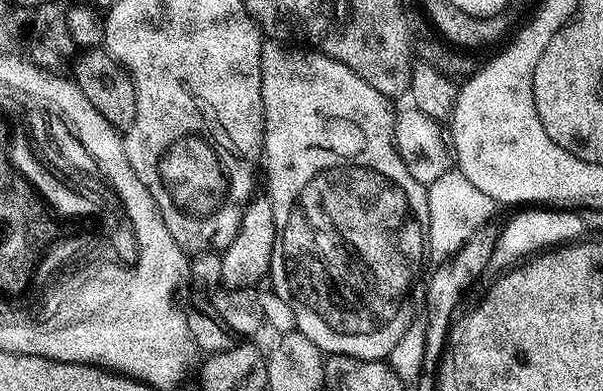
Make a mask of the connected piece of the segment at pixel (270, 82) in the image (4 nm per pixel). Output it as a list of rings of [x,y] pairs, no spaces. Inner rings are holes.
[[[265,41],[262,48],[262,104],[264,105],[264,136],[262,139],[262,162],[268,168],[268,190],[266,196],[274,204],[274,224],[276,239],[272,253],[270,286],[286,304],[290,304],[290,312],[294,312],[296,329],[306,340],[314,340],[314,344],[325,355],[345,354],[366,360],[387,359],[391,355],[394,344],[402,340],[402,332],[414,321],[412,302],[408,293],[420,274],[420,265],[428,254],[428,229],[430,228],[430,212],[428,211],[428,191],[410,176],[402,156],[396,150],[396,141],[392,138],[394,121],[393,103],[378,88],[370,88],[362,76],[358,76],[346,64],[334,60],[330,56],[311,48],[301,48],[296,44]]]

